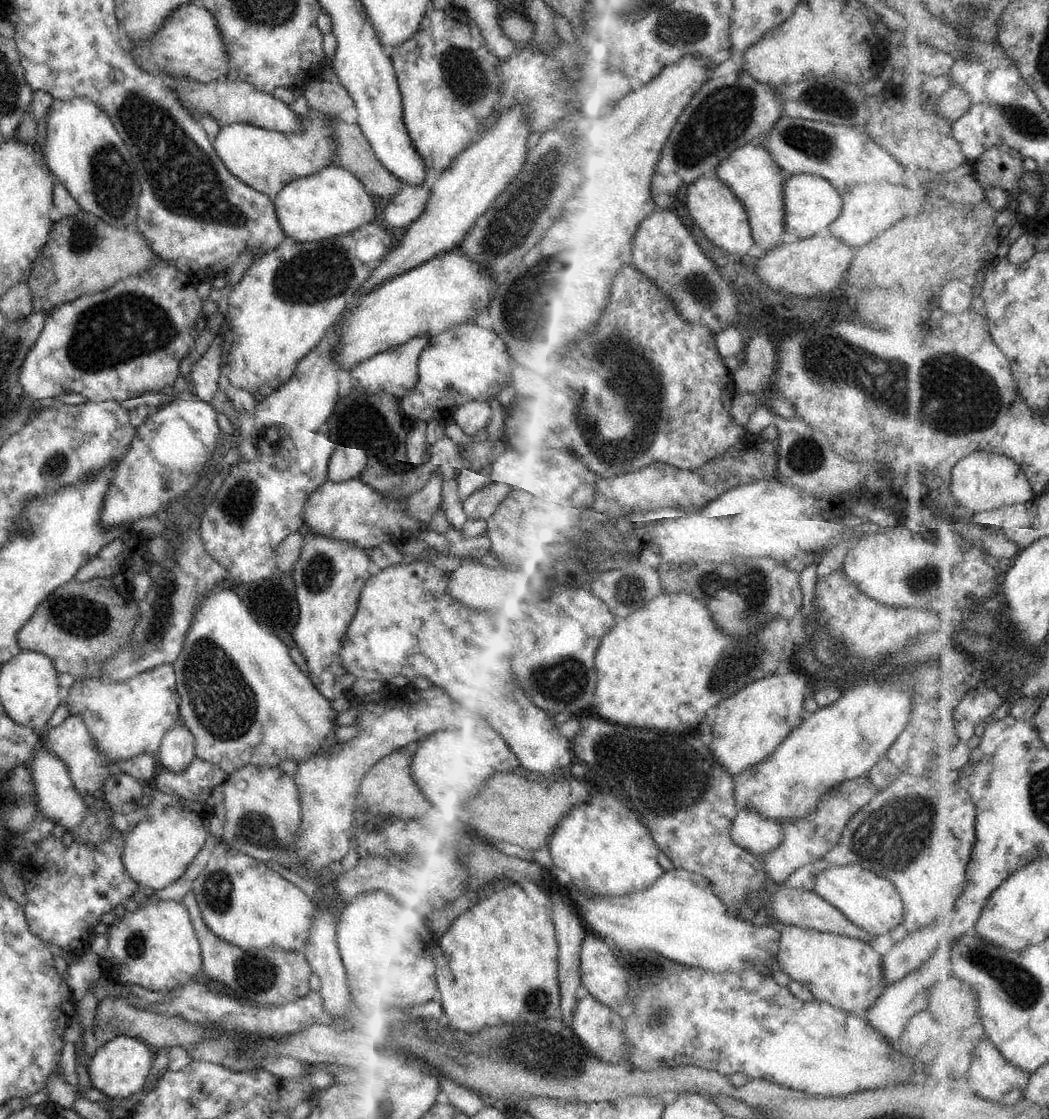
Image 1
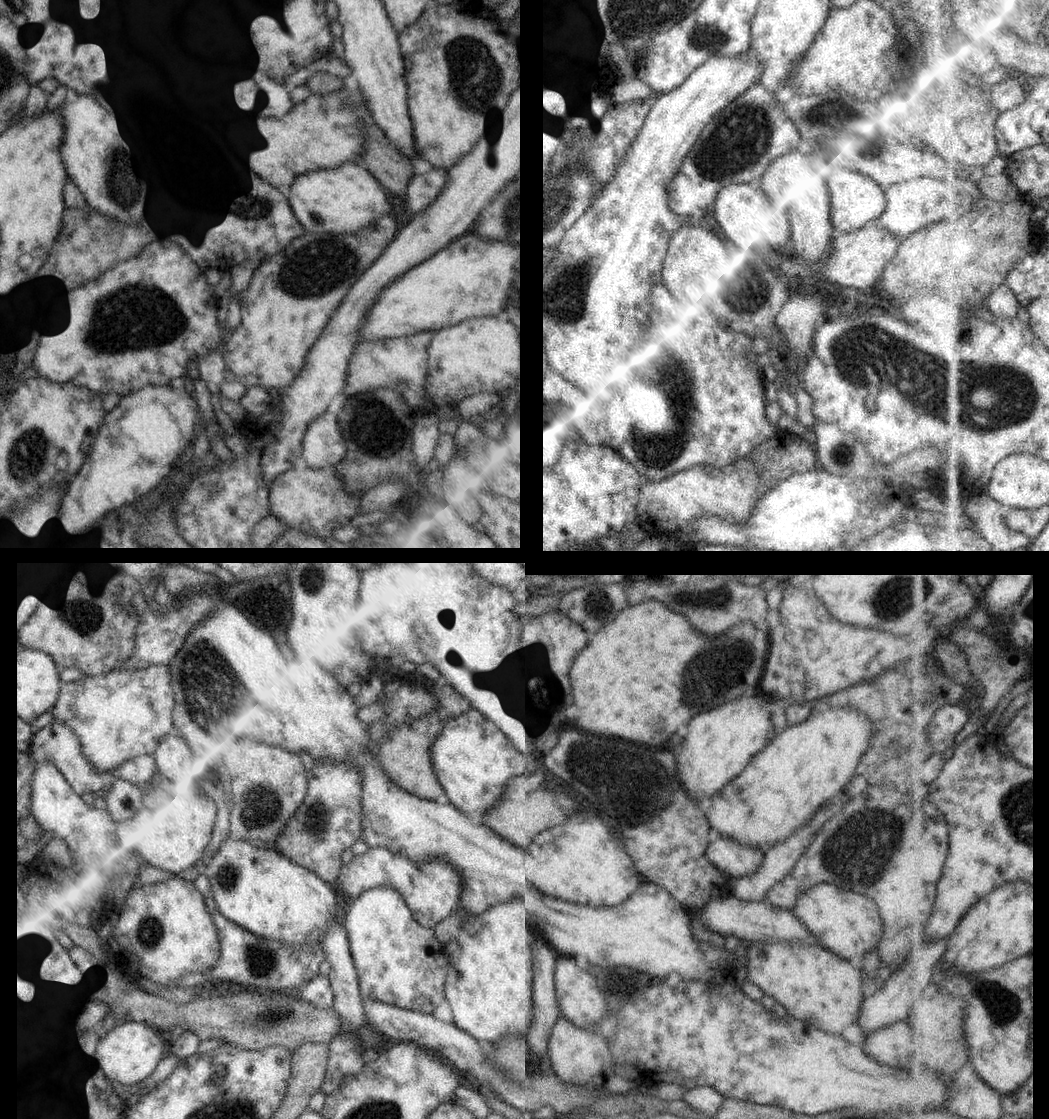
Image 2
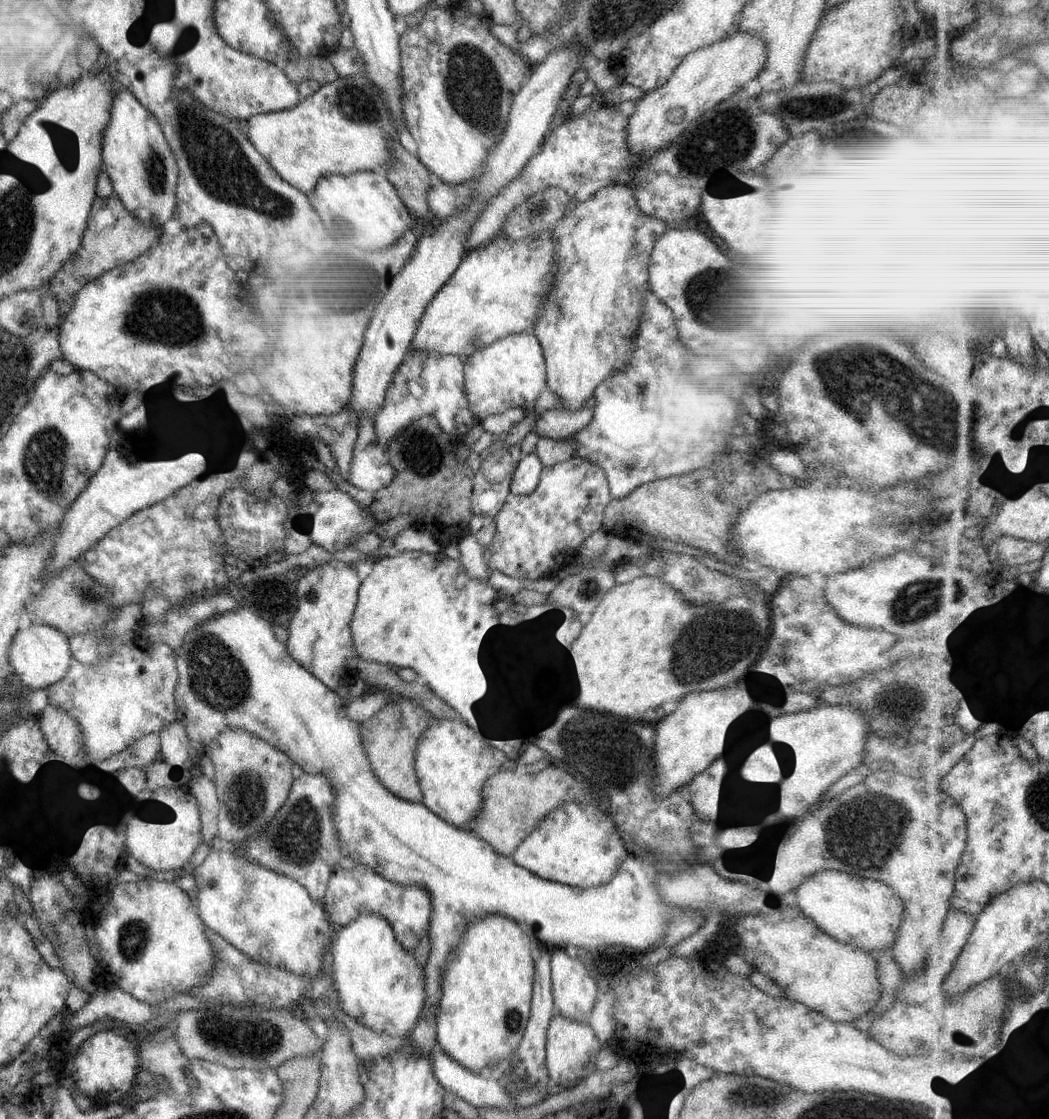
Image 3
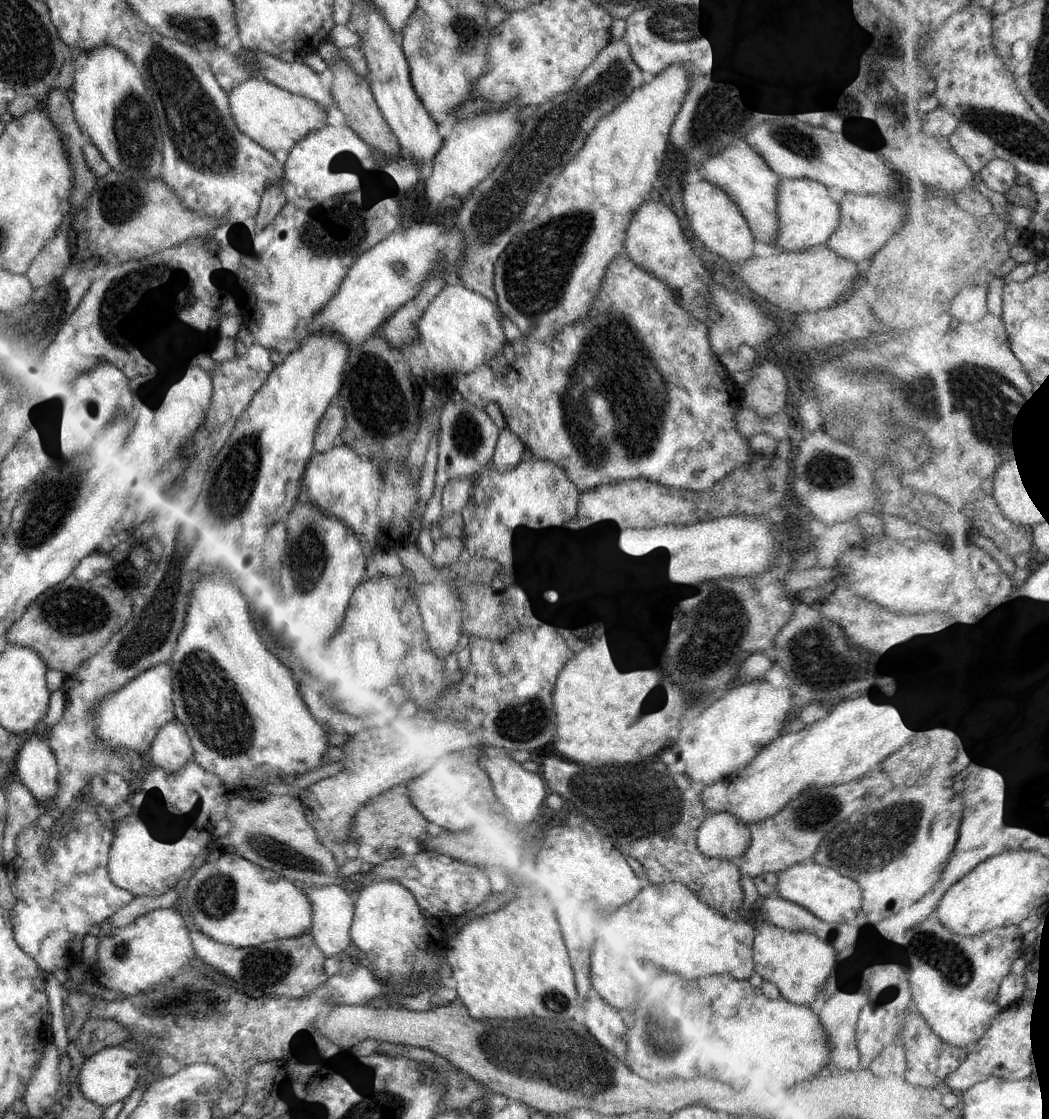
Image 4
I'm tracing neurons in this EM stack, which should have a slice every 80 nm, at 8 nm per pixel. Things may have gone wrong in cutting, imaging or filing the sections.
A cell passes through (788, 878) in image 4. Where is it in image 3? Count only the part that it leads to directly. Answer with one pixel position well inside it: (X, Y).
(859, 912)

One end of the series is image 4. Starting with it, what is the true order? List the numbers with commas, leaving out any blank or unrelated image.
4, 1, 2, 3

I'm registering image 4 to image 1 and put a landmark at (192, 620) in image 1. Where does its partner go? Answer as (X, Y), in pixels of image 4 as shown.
(192, 626)

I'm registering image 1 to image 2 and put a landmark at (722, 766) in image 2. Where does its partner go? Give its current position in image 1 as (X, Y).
(749, 751)

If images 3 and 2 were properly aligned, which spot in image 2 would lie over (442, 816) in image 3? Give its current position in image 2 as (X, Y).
(469, 812)

